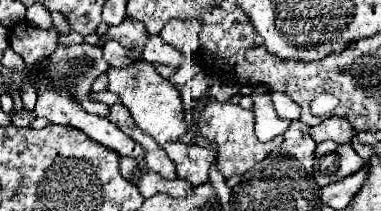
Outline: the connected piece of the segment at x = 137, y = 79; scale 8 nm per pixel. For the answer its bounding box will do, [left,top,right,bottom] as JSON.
[107,60,187,144]

